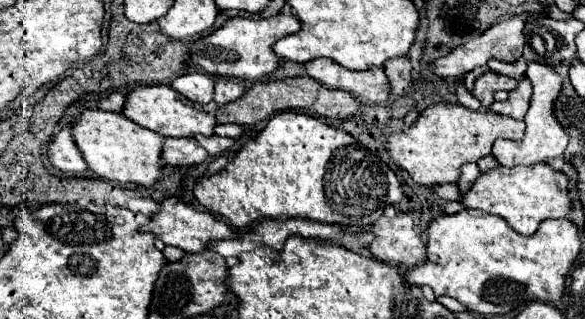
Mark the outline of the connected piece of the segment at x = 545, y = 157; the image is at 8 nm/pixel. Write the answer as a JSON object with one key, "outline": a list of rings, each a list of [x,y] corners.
{"outline":[[[528,63],[526,77],[532,81],[532,87],[534,87],[530,109],[524,117],[526,133],[520,141],[512,141],[512,139],[494,141],[492,155],[500,167],[516,167],[520,163],[548,163],[556,157],[562,157],[564,149],[568,145],[566,131],[562,129],[562,125],[558,125],[558,121],[554,121],[554,113],[552,113],[554,97],[558,97],[558,91],[562,87],[562,77],[552,67],[538,65],[538,63]]]}

